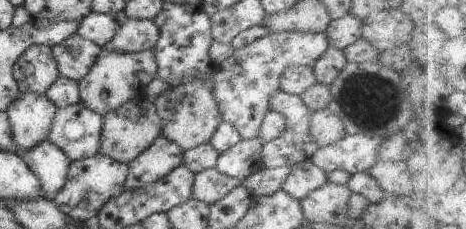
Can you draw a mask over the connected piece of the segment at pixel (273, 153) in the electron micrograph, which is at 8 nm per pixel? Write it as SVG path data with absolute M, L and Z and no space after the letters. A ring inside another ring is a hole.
M277 90L269 100L269 109L281 116L284 121L284 131L280 137L262 143L260 147L260 161L264 168L286 167L286 165L298 165L311 160L312 153L316 151L314 141L308 135L308 117L311 111L308 110L299 97Z

